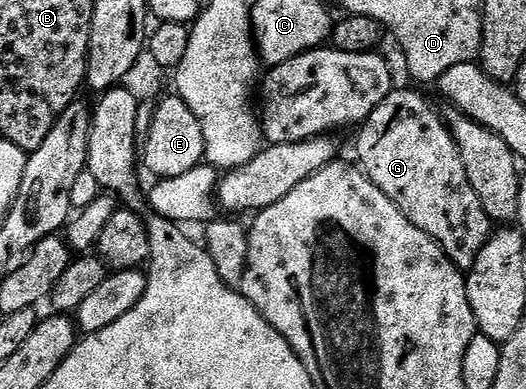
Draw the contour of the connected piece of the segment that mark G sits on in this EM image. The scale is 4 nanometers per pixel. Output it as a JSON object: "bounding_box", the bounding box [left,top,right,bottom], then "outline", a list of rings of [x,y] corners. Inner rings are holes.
{"bounding_box":[357,87,492,270],"outline":[[[395,87],[372,110],[372,114],[357,129],[358,160],[366,177],[396,202],[398,209],[428,238],[435,240],[444,250],[444,254],[456,267],[468,270],[474,260],[484,250],[492,235],[492,221],[484,210],[480,198],[476,198],[476,190],[472,190],[472,182],[468,182],[468,174],[464,174],[464,162],[460,162],[460,150],[452,138],[449,128],[442,121],[441,115],[421,96],[410,88]]]}

